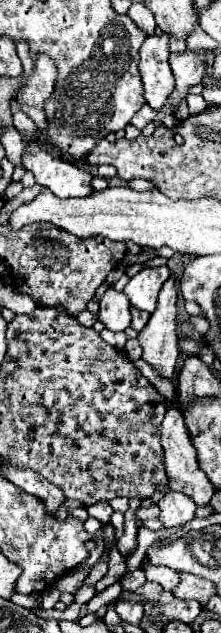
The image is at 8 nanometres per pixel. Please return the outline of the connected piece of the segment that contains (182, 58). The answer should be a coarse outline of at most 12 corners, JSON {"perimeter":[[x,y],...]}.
{"perimeter":[[171,53],[175,77],[171,113],[179,111],[189,87],[201,83],[205,55]]}

